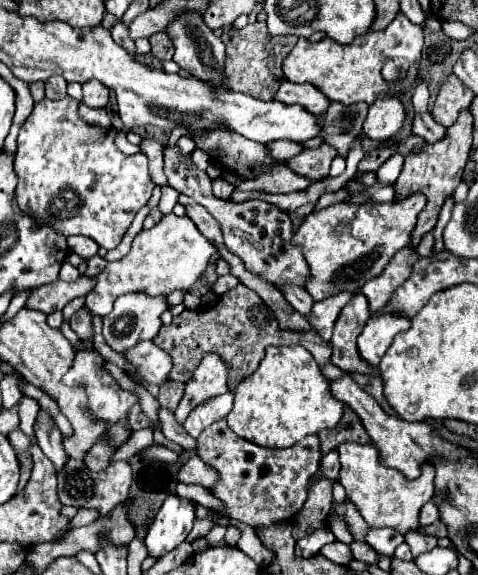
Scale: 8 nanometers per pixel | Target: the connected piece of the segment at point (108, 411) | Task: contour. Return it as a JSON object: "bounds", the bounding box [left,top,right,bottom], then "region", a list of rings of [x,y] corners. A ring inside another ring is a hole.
{"bounds":[63,351,137,421],"region":[[[77,351],[71,371],[63,377],[65,385],[85,385],[89,397],[89,413],[103,421],[125,419],[137,395],[123,391],[119,383],[101,369],[103,357],[97,351]]]}

